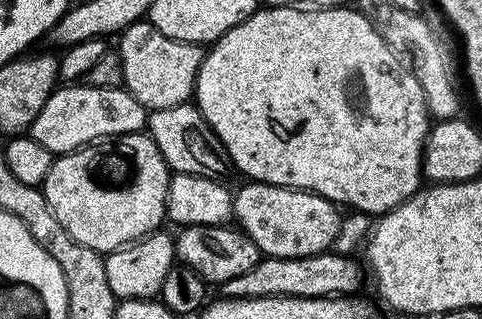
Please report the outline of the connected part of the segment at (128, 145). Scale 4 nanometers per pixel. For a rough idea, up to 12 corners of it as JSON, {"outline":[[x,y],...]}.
{"outline":[[129,132],[59,155],[40,187],[109,254],[163,227],[171,175]]}

